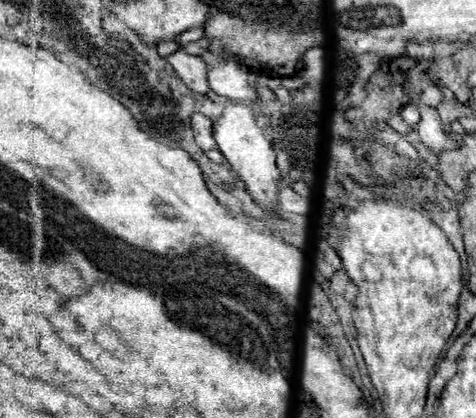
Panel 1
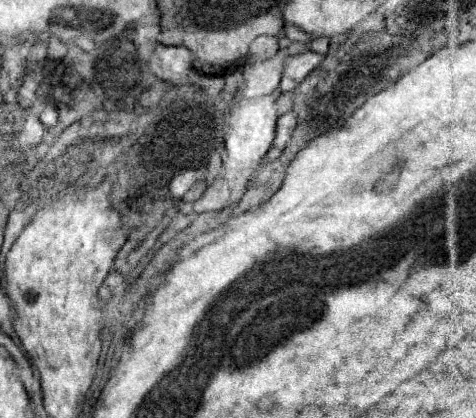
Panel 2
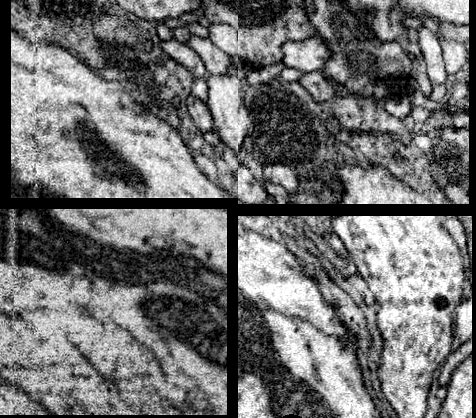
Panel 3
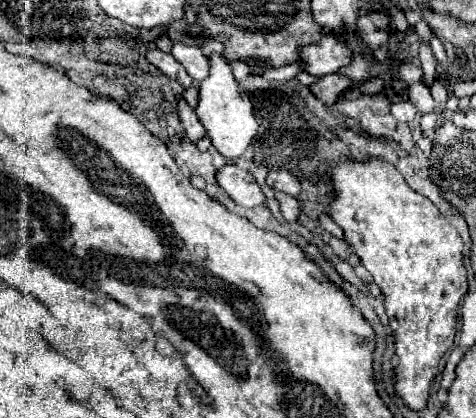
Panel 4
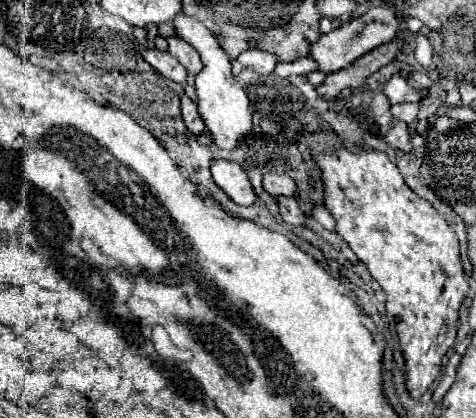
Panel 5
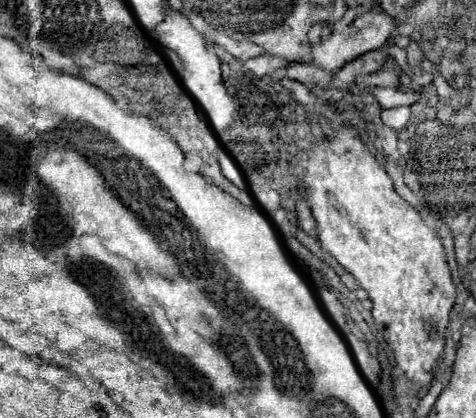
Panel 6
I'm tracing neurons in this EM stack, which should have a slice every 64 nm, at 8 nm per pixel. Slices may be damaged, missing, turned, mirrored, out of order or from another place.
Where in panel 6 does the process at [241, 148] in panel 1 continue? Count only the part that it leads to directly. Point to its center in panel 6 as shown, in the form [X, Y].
[203, 89]

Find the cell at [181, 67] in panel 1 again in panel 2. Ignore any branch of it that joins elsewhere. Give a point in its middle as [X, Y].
[296, 68]

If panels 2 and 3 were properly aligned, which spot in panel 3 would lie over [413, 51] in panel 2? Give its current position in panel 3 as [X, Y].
[73, 40]

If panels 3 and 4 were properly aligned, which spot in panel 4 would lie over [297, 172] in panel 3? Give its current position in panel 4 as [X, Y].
[304, 177]

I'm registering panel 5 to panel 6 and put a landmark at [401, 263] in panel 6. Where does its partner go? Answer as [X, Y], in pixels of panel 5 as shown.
[414, 255]

